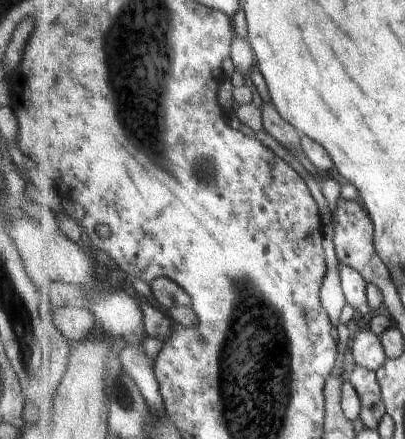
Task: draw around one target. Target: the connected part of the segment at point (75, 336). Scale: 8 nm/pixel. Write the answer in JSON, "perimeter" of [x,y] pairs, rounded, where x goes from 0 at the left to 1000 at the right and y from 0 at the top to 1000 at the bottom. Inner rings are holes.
{"perimeter":[[[151,697],[136,702],[131,715],[141,745],[175,777],[215,772],[240,745],[237,718],[220,702],[205,697]]]}

